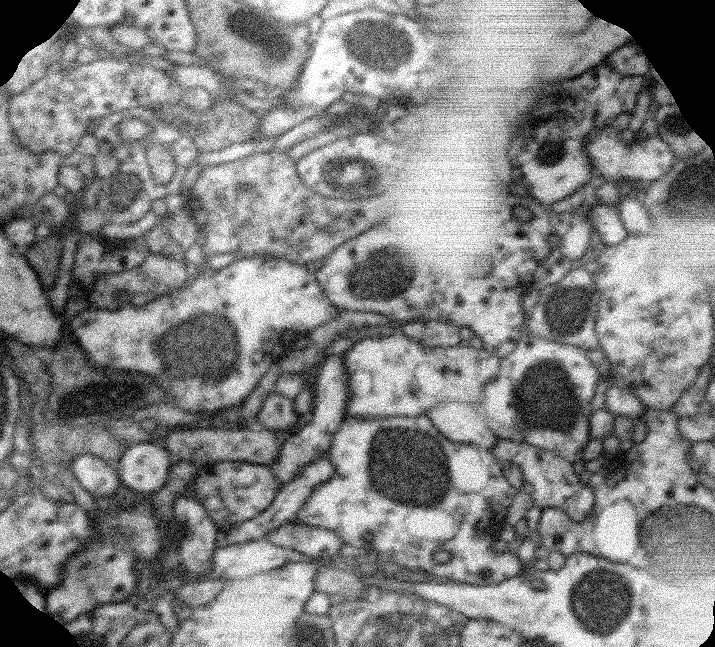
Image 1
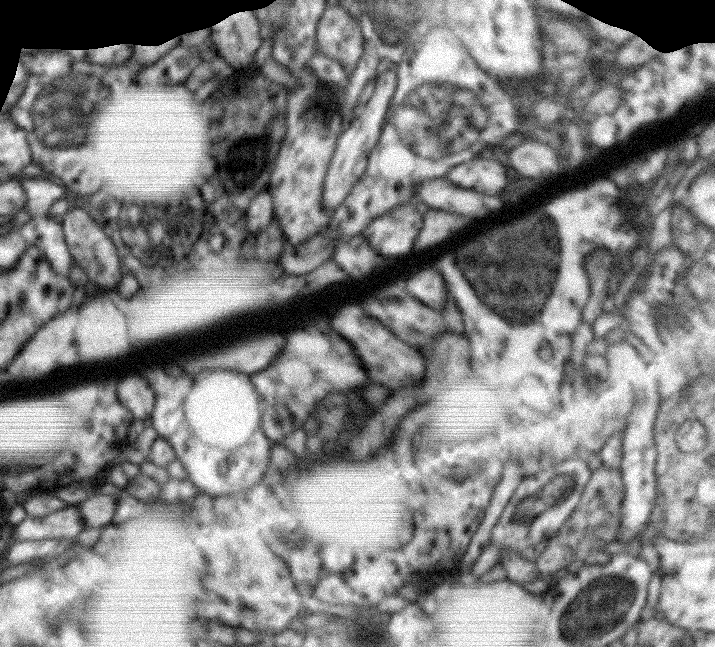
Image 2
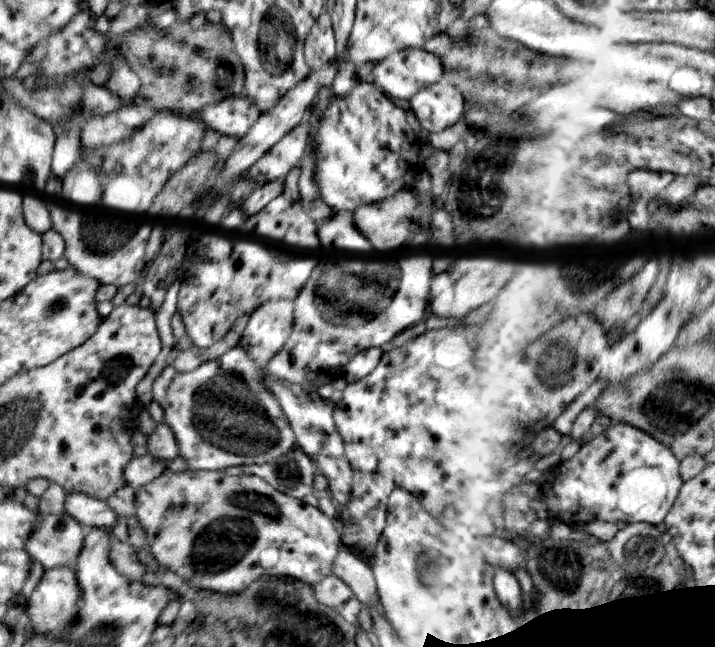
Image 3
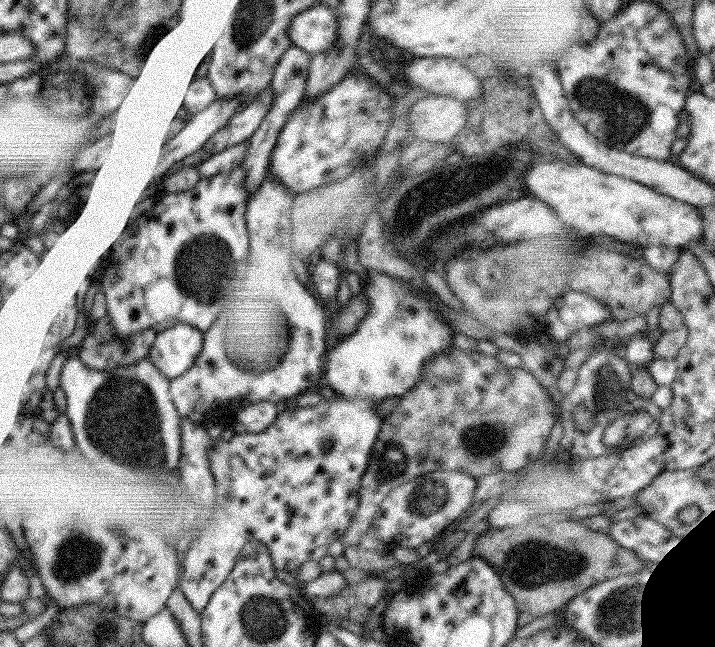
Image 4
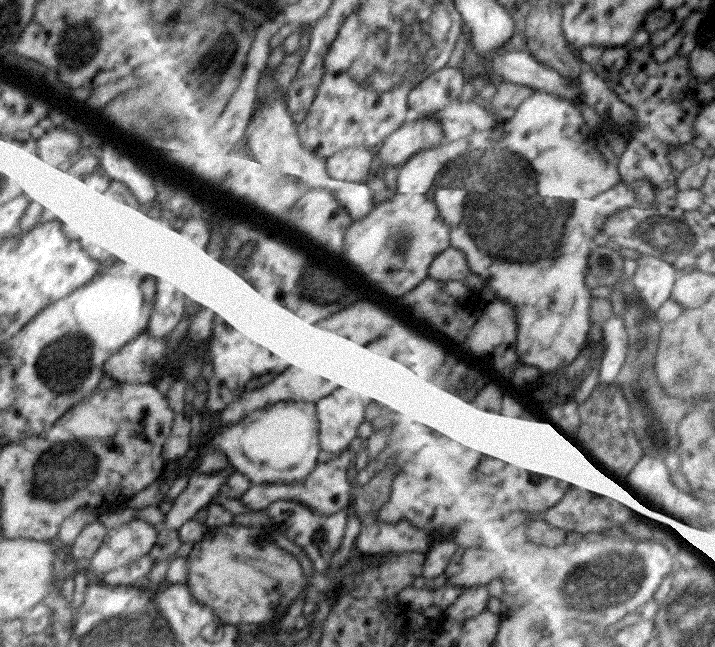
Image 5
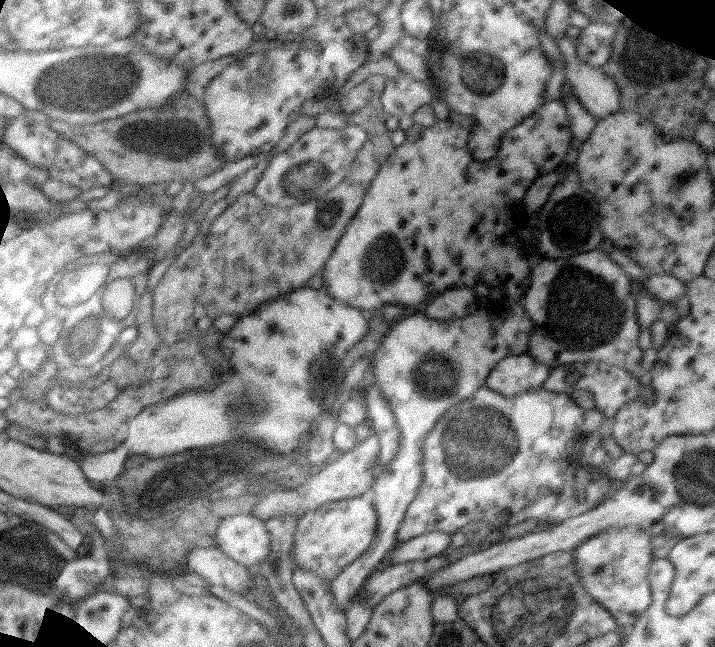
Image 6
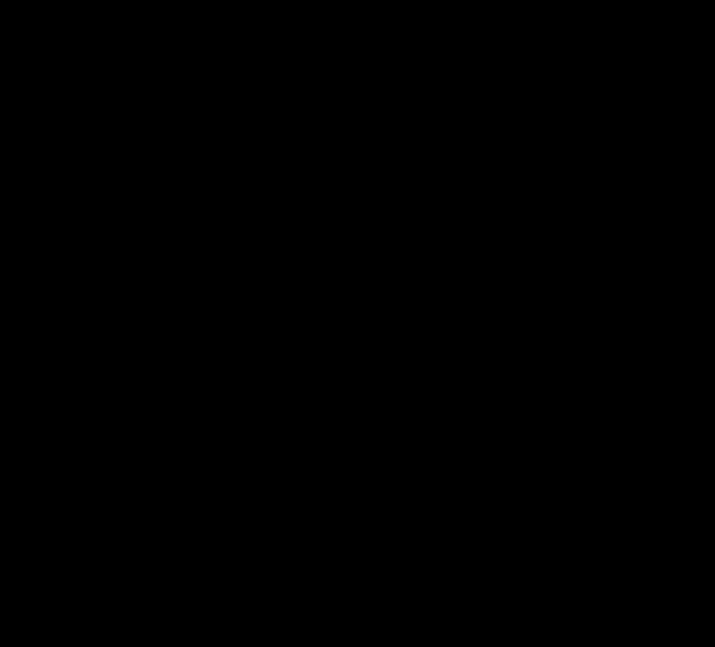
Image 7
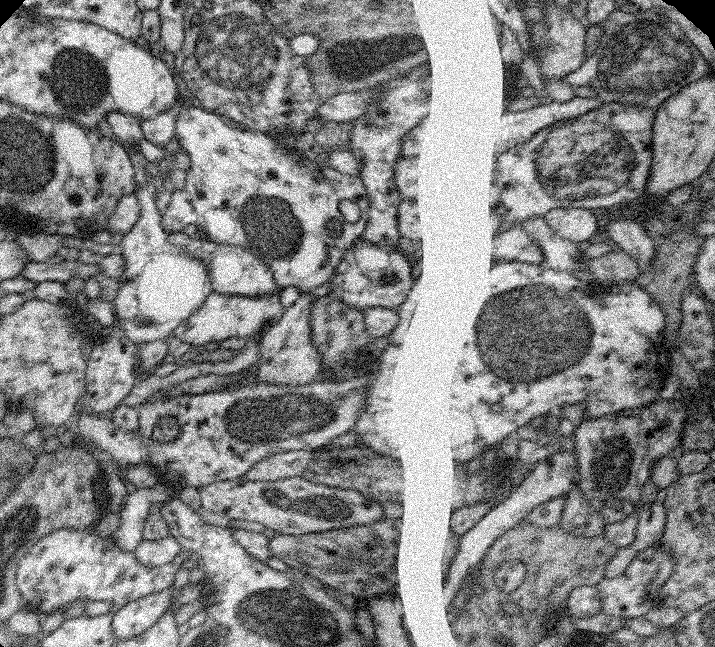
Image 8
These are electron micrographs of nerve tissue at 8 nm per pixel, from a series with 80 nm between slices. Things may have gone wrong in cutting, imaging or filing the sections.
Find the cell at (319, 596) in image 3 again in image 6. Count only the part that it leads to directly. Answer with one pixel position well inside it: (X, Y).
(600, 97)

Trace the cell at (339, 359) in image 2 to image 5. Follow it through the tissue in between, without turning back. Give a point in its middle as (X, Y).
(339, 415)

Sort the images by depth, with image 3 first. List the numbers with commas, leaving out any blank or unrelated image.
3, 4, 6, 1, 2, 8, 5

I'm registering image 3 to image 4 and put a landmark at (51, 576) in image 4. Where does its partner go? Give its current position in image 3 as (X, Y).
(201, 571)

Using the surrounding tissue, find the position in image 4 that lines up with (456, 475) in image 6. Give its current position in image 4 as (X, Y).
(218, 232)

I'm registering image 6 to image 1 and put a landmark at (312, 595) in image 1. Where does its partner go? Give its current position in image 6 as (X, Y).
(434, 601)

